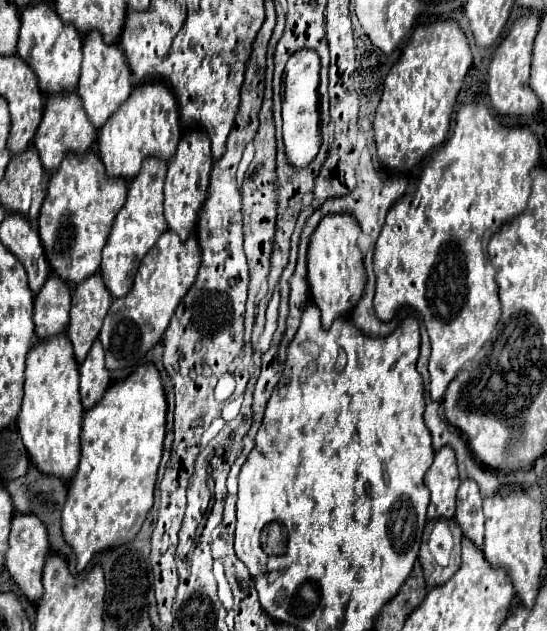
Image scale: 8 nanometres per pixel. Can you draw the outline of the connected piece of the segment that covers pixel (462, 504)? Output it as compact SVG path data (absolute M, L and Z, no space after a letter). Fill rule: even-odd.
M465 478L461 480L457 492L457 510L455 520L459 522L463 534L471 538L479 548L483 548L483 510L481 510L481 494L479 486Z

